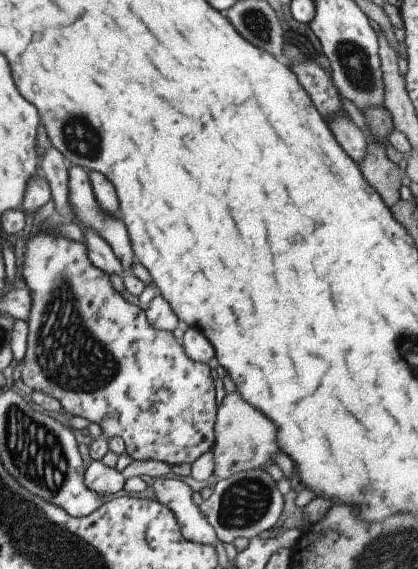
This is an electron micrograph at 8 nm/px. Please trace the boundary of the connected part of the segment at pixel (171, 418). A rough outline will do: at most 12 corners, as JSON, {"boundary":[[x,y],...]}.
{"boundary":[[26,238],[21,380],[133,460],[213,449],[212,369],[87,254]]}

